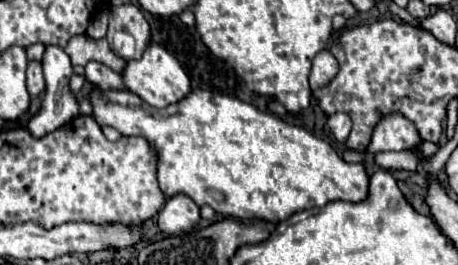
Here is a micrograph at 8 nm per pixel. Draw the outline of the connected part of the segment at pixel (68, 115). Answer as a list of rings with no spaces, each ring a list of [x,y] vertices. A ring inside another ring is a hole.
[[[47,46],[41,64],[47,88],[39,114],[27,124],[35,138],[43,138],[45,134],[61,128],[67,120],[79,116],[77,100],[69,92],[69,78],[73,68],[65,50],[59,46]]]

